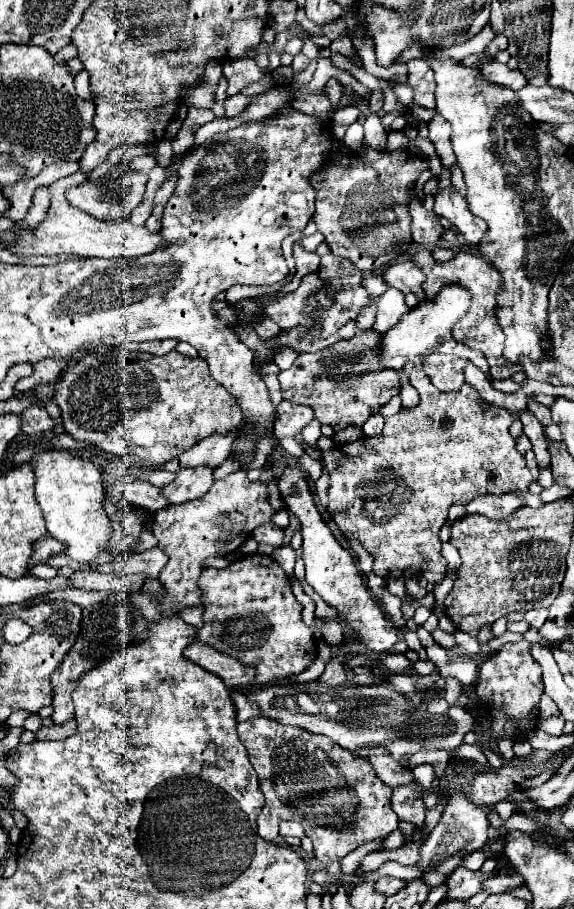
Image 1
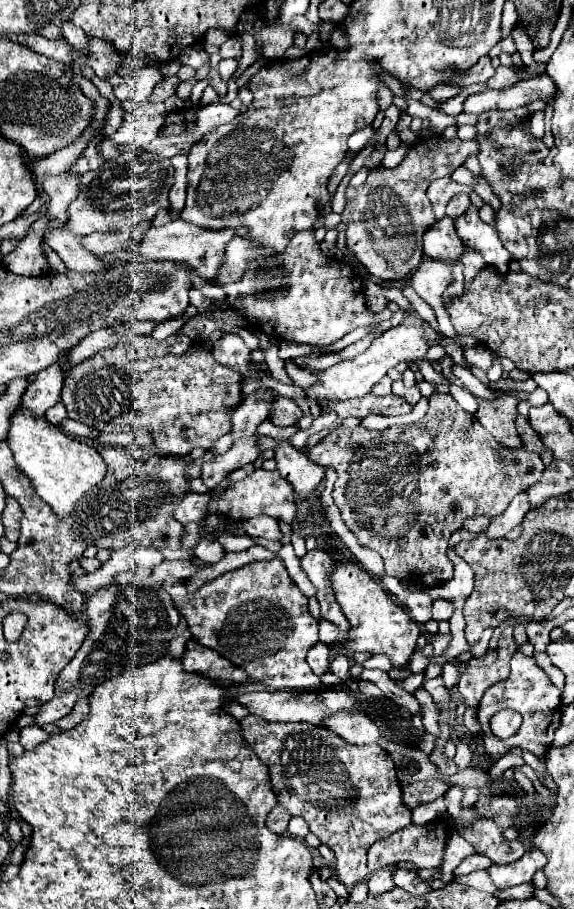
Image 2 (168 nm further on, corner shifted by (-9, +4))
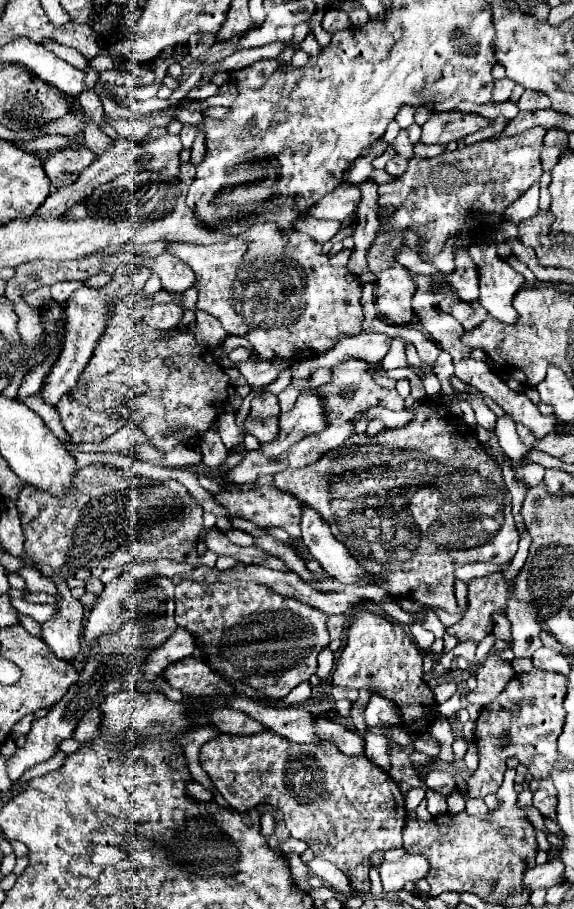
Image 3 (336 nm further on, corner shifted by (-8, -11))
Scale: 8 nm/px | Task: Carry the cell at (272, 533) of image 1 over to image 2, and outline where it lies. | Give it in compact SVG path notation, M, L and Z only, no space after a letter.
M265 515L245 521L243 529L251 537L265 537L265 539L273 539L273 541L279 541L283 537L283 533L279 529L279 521L273 517L265 517Z

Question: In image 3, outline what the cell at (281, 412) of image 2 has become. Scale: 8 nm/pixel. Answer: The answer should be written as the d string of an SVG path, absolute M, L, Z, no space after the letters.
M252 416L244 418L244 432L256 436L260 442L272 442L278 436L278 418L256 420Z

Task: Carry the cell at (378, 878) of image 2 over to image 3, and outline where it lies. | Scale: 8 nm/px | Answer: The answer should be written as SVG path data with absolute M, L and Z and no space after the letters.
M404 854L398 862L386 862L380 866L380 878L384 892L398 892L406 882L417 882L428 874L428 860L420 854Z

